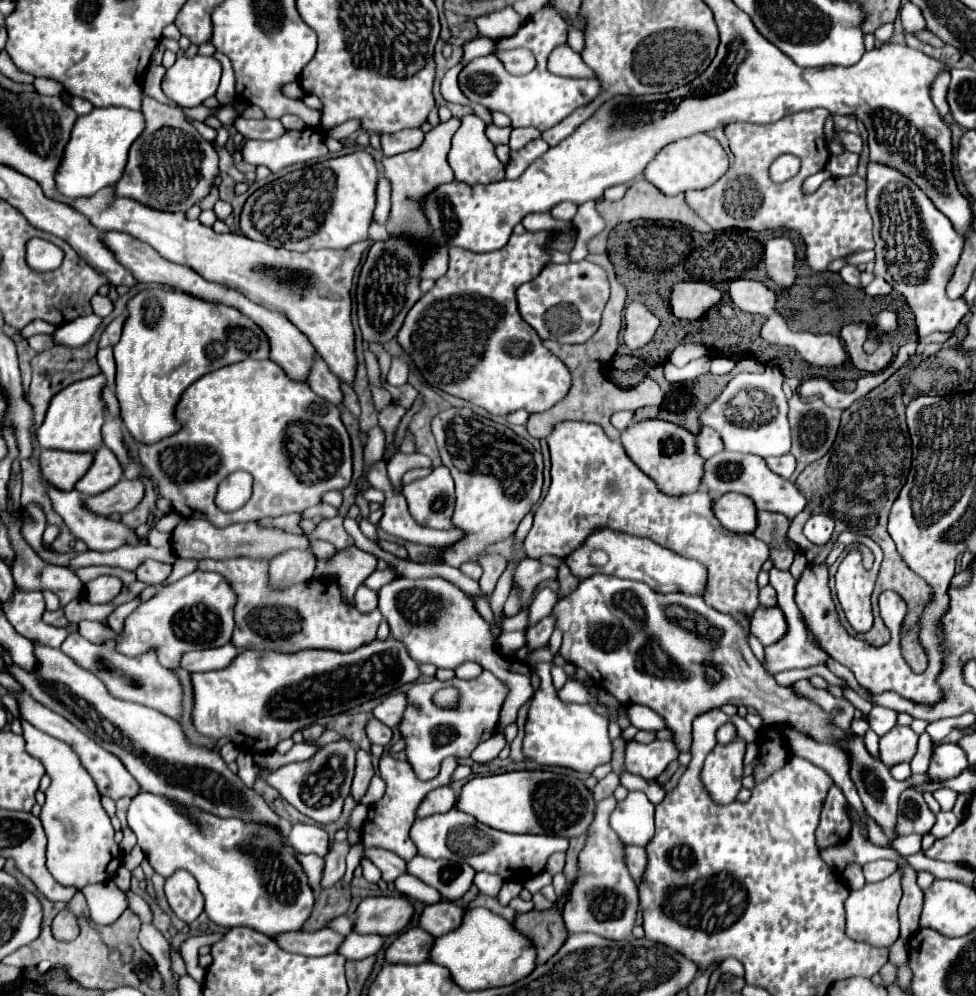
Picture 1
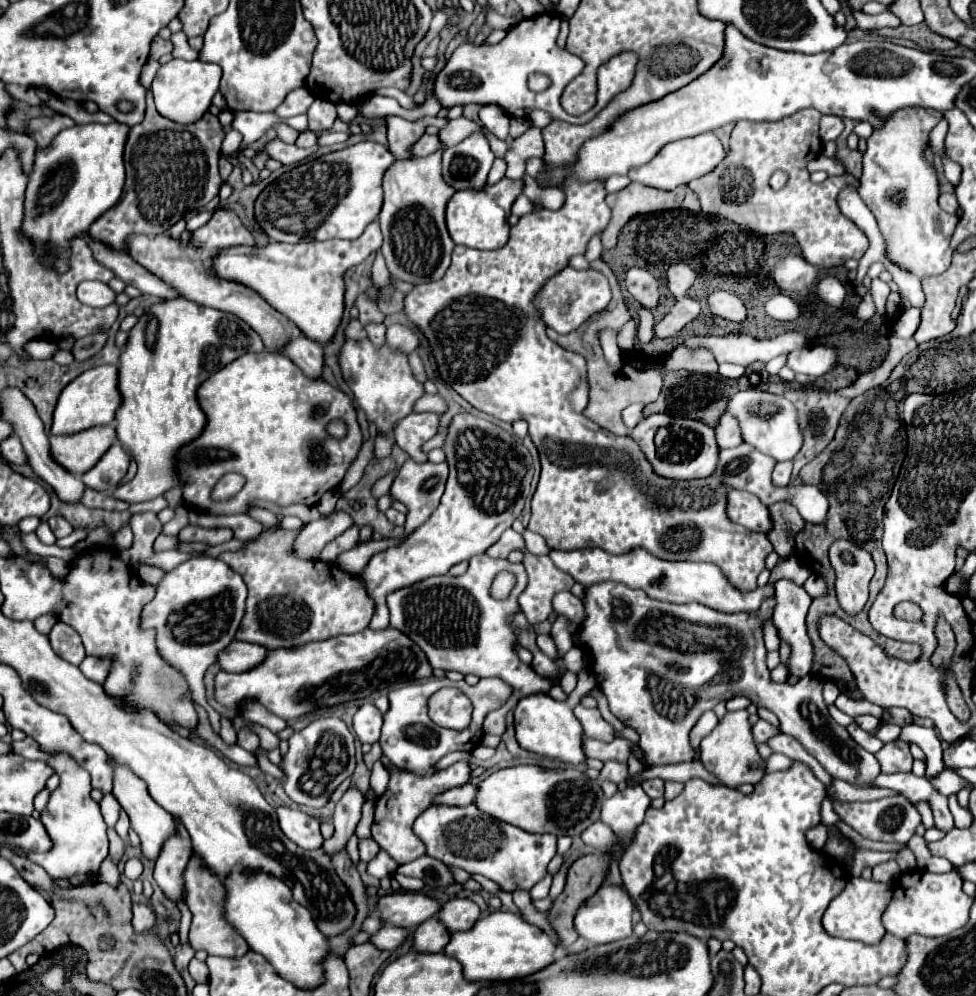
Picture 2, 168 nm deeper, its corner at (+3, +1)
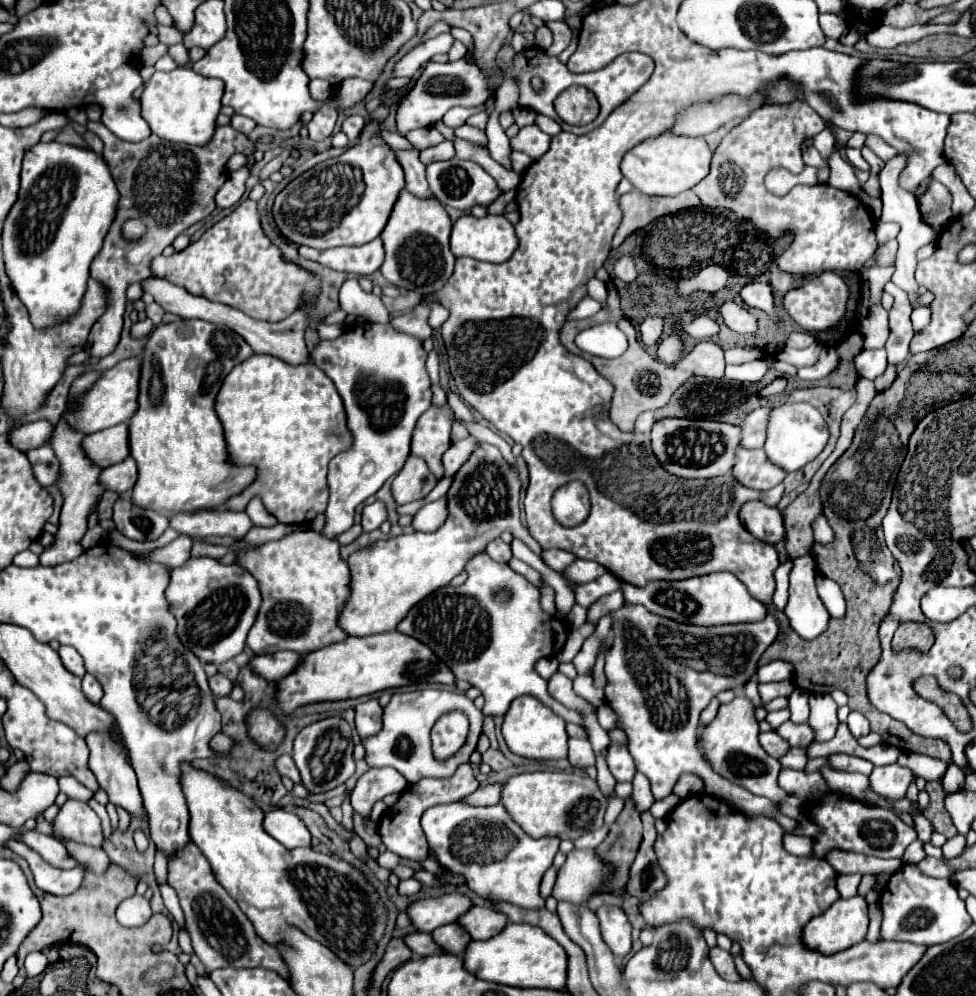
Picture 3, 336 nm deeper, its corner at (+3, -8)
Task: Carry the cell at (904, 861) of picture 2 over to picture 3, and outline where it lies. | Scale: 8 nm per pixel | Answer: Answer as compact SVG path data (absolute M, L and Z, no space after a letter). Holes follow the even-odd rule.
M926 856L926 858L918 864L918 868L920 868L924 874L936 876L936 878L950 878L950 876L956 872L956 870L952 870L950 864L944 862L944 858L936 860L936 858L930 858L930 856Z

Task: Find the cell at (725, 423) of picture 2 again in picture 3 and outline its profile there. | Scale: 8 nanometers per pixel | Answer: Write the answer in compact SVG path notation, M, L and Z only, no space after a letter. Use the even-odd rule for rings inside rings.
M762 406L750 412L742 426L742 446L744 448L762 448L766 440L766 424L772 408Z

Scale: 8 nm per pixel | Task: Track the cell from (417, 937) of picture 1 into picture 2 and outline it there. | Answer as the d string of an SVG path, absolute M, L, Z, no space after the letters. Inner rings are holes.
M432 917L426 919L420 927L416 927L412 949L418 953L440 953L448 941L450 941L450 933L436 917Z

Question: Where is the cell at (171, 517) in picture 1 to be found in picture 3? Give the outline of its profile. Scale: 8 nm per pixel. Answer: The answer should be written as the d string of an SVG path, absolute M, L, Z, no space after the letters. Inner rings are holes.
M200 510L194 514L176 514L170 518L170 526L188 536L232 536L242 538L252 528L252 520L246 512L234 510Z

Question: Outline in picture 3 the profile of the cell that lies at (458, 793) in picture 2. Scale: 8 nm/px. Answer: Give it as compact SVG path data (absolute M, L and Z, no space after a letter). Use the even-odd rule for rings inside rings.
M488 784L488 786L482 786L478 788L474 794L466 796L464 800L472 806L492 806L492 804L498 804L500 802L500 796L502 796L502 784Z

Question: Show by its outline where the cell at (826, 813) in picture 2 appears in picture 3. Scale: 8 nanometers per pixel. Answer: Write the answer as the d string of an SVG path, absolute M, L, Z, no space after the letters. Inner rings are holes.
M736 696L730 704L720 704L716 718L712 724L704 728L704 750L708 754L710 766L714 772L720 776L728 778L734 784L744 786L756 796L764 796L772 800L774 804L780 804L780 812L794 818L794 820L810 820L806 814L806 804L800 798L788 796L784 790L778 788L778 772L780 772L780 762L764 752L764 748L758 742L758 720L754 716L756 706L746 698L746 696Z

